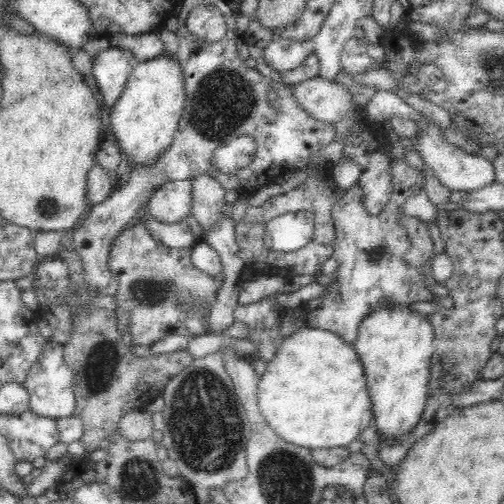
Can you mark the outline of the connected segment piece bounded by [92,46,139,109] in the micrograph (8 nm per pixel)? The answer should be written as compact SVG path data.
M112 46L95 56L92 75L106 104L105 108L109 109L116 104L138 63L132 52Z

